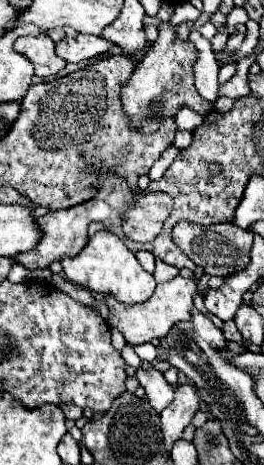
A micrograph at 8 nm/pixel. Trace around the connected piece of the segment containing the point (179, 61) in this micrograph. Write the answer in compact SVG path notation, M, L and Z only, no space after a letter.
M161 21L159 23L159 39L143 55L133 77L121 91L121 101L125 105L125 113L129 113L135 129L141 129L143 133L151 133L159 127L159 119L175 117L181 107L189 107L203 117L213 111L211 103L207 103L193 85L195 61L197 61L195 45L189 39L181 41L175 33L175 25Z

